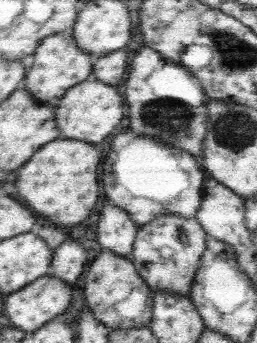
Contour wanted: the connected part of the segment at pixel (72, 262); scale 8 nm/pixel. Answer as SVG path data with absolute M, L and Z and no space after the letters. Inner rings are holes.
M65 239L52 251L48 275L73 285L77 276L85 271L87 262L86 252L81 245Z

